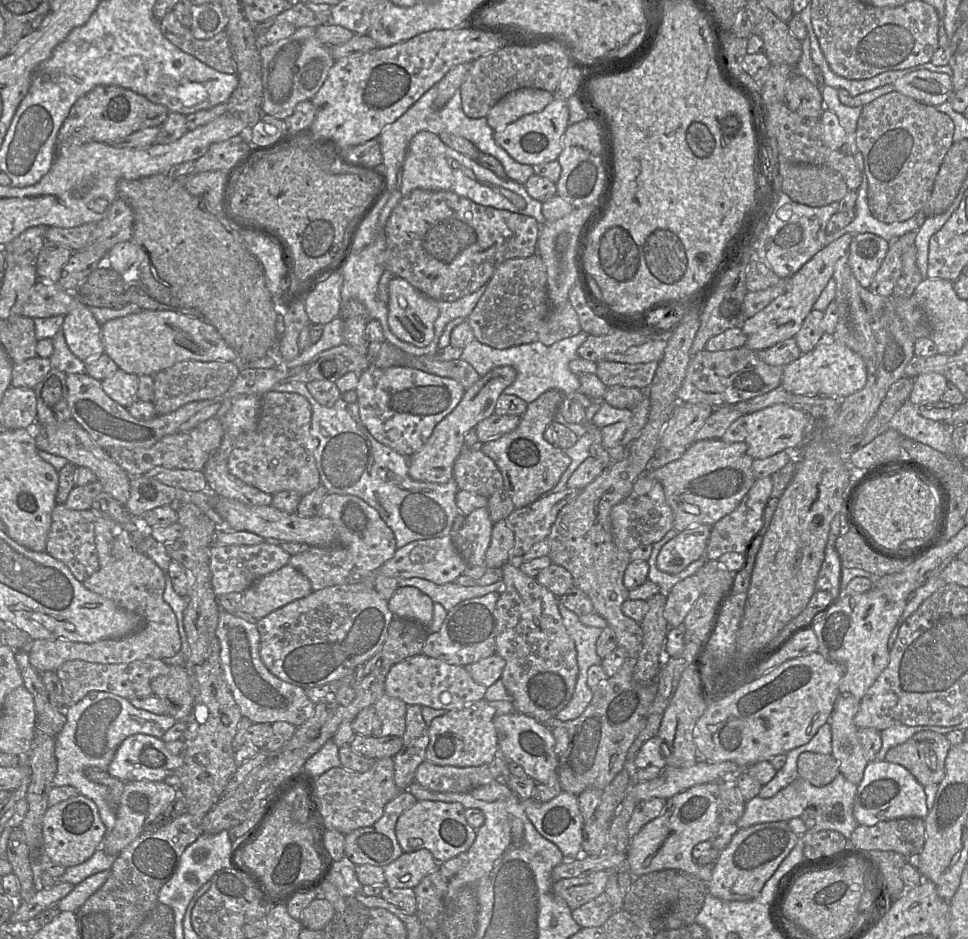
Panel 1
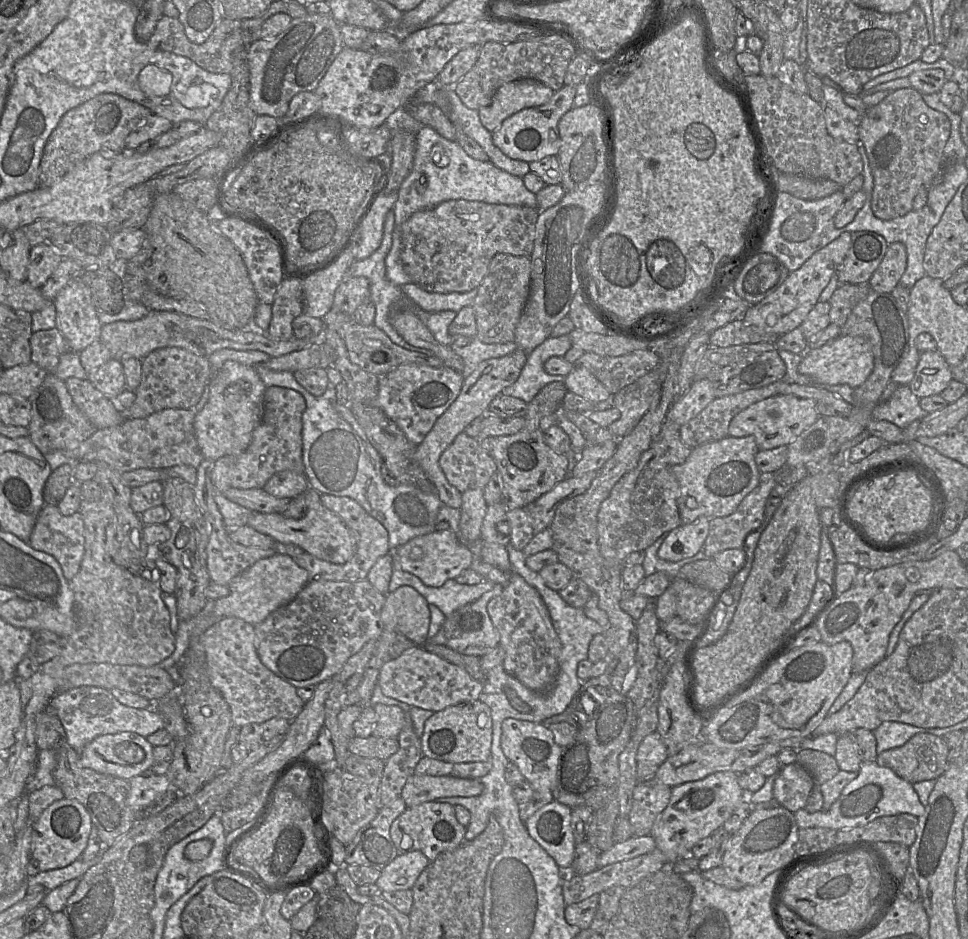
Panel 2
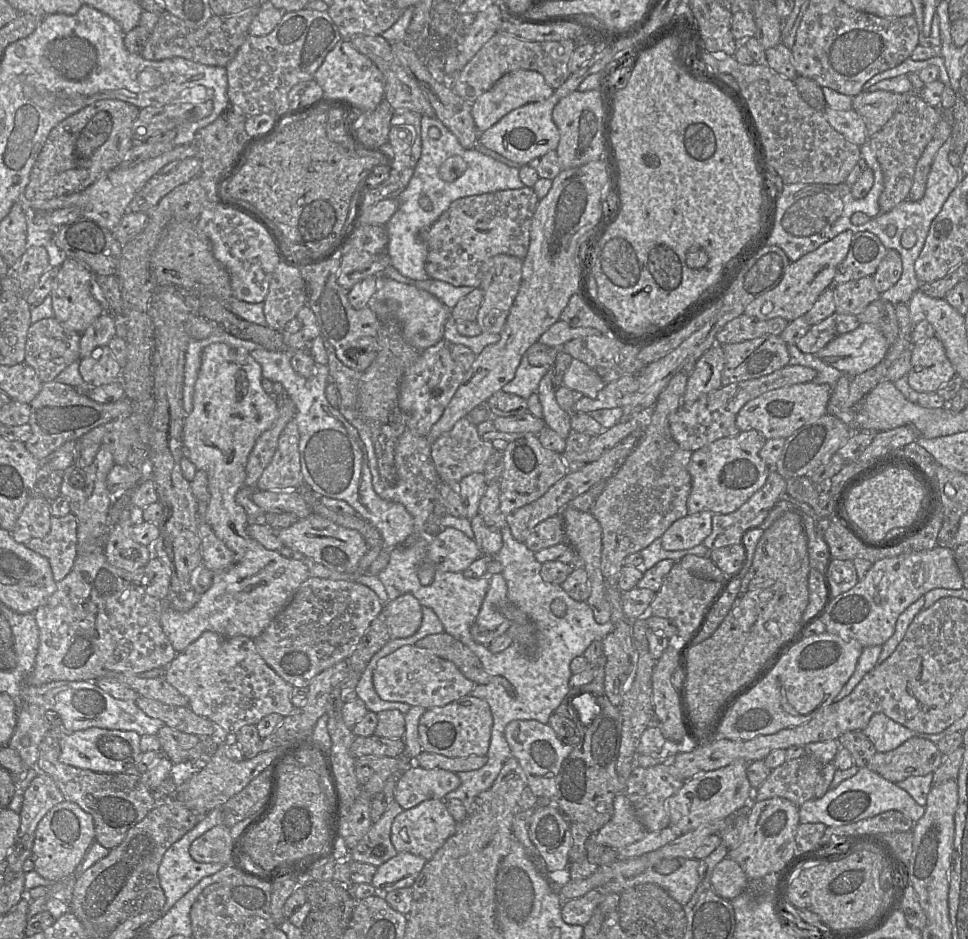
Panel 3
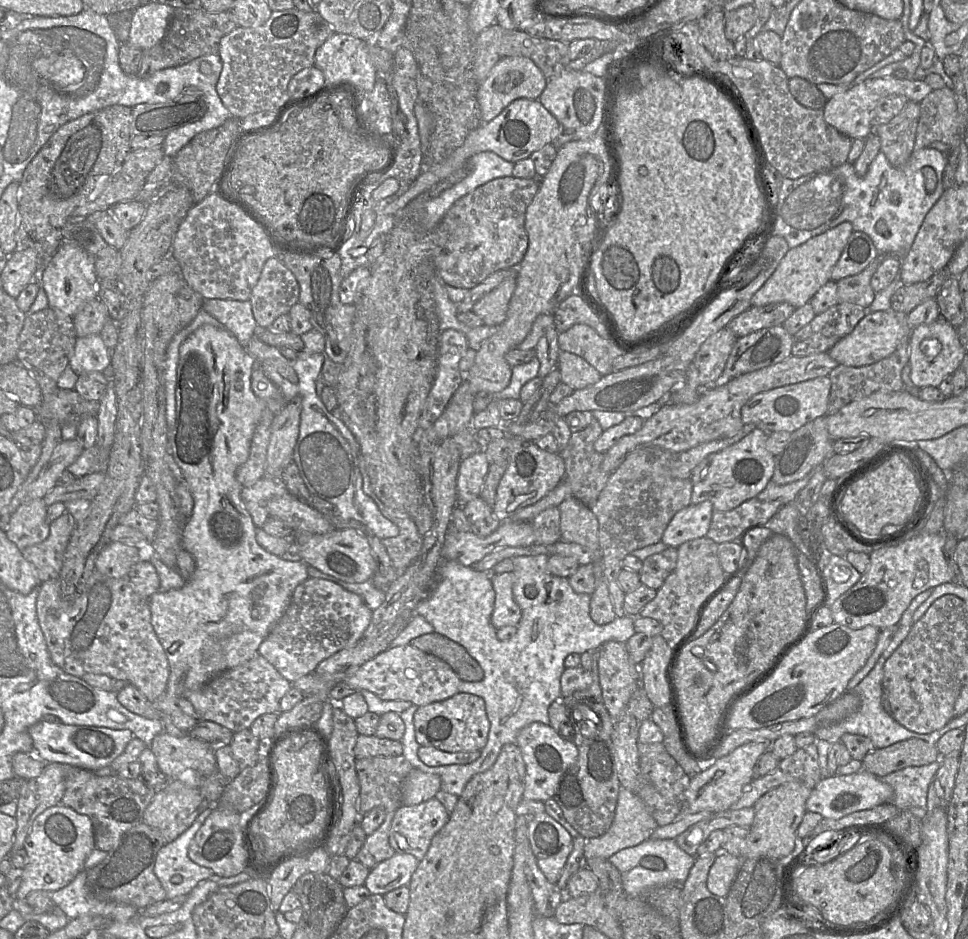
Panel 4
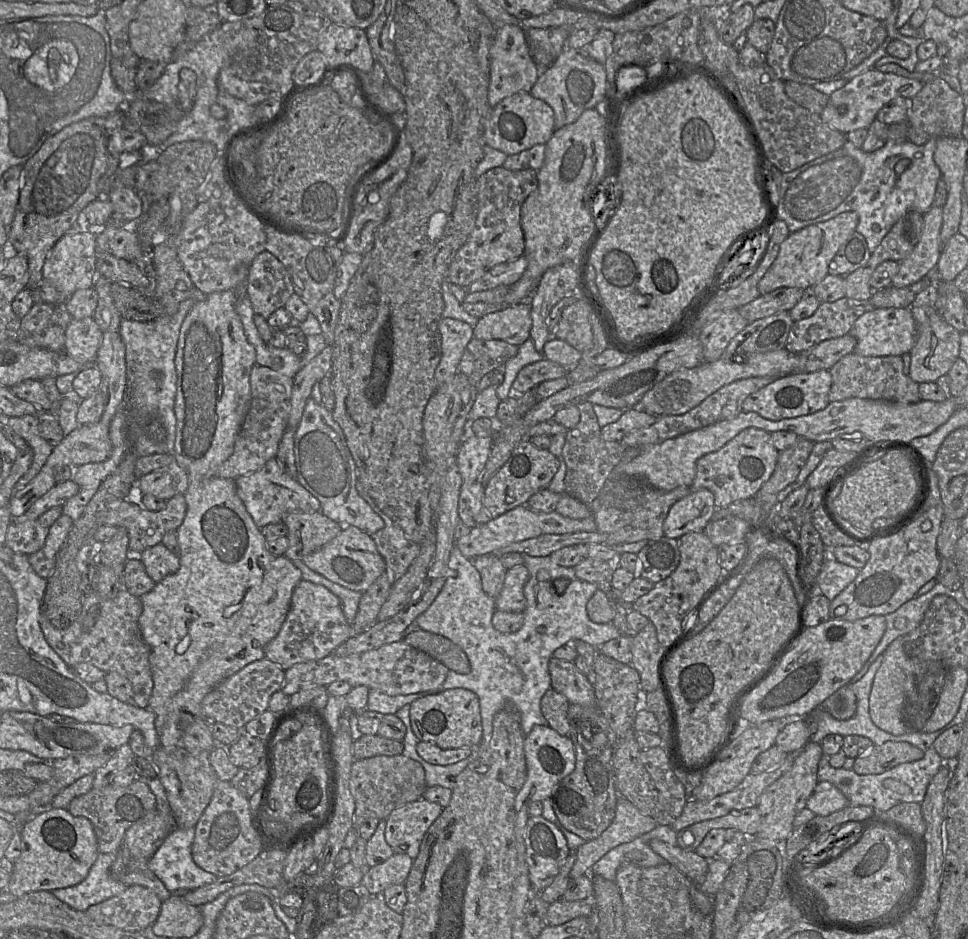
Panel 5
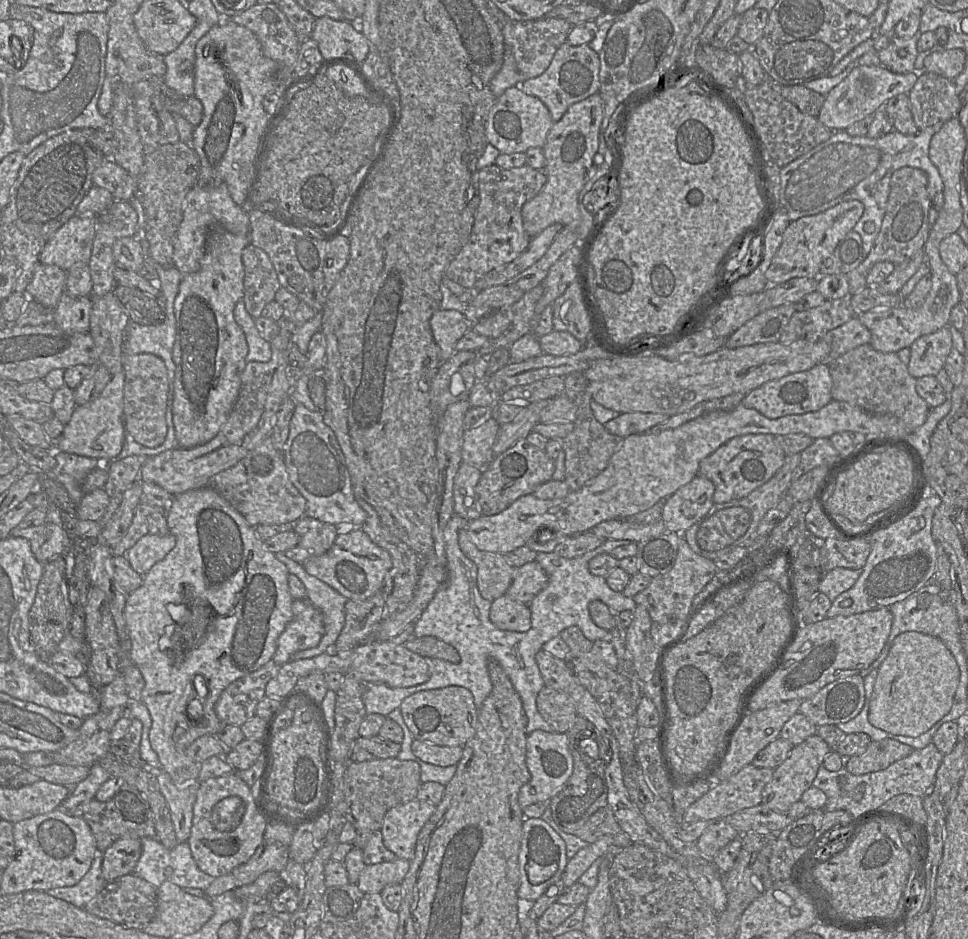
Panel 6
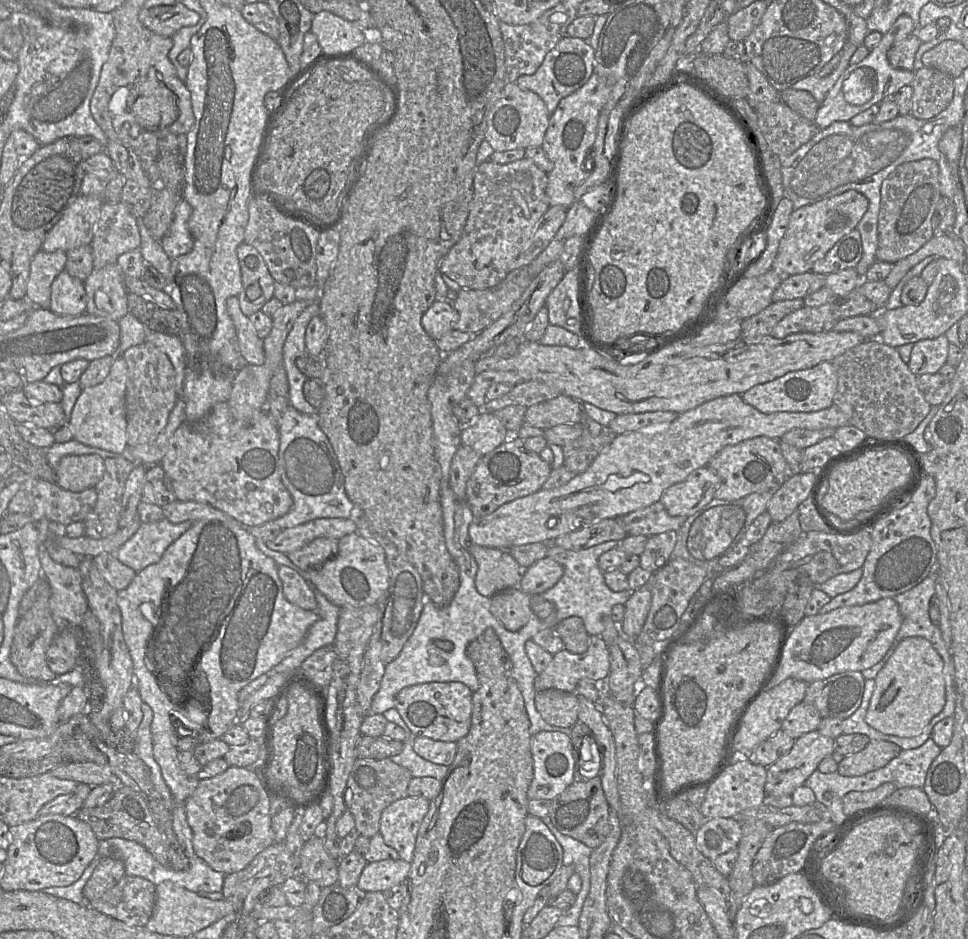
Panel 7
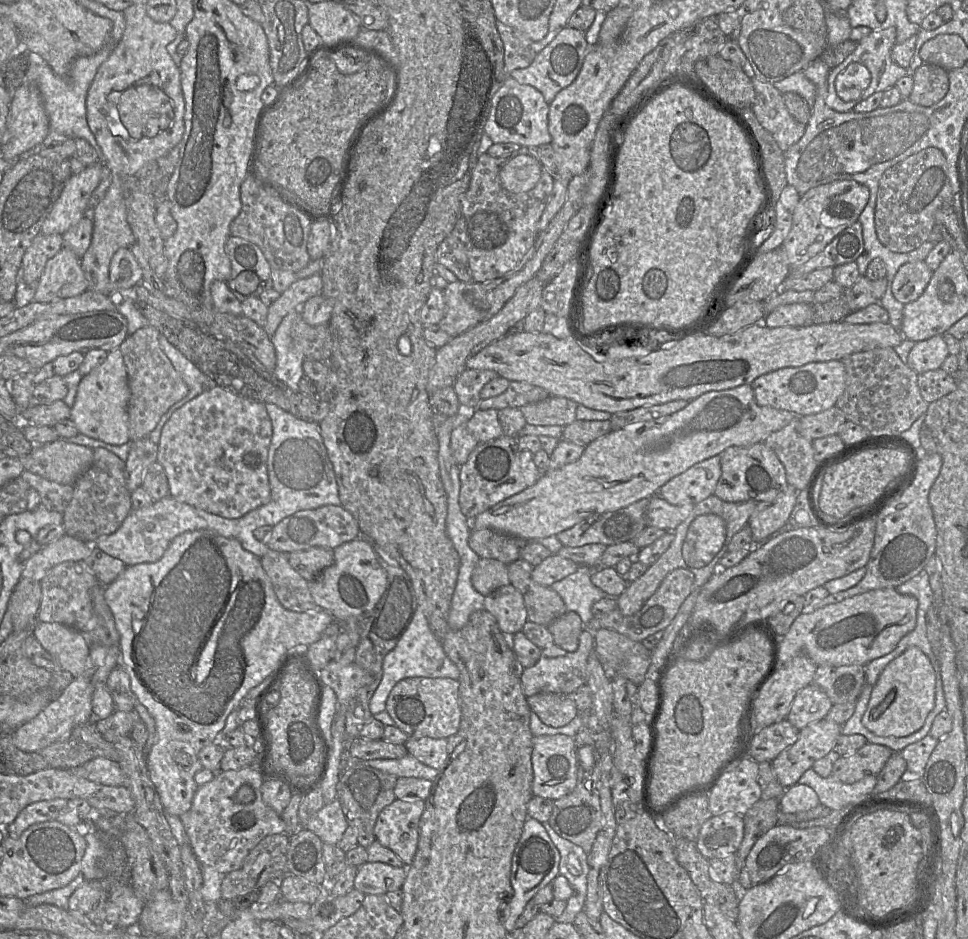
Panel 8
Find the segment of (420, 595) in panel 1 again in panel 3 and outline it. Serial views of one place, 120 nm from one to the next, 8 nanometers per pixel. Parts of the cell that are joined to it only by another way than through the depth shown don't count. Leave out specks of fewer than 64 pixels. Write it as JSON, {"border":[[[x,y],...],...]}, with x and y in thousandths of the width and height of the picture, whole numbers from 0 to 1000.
{"border":[[[424,632],[397,642],[397,655],[404,679],[420,679],[436,663],[436,645]]]}

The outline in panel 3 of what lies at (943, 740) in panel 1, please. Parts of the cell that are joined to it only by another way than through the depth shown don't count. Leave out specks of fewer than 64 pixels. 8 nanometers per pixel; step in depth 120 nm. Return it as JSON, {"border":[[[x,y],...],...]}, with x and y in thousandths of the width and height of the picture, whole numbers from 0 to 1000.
{"border":[[[943,785],[924,799],[905,801],[896,817],[915,831],[928,834],[940,826],[965,823],[973,812],[973,805],[967,791]]]}

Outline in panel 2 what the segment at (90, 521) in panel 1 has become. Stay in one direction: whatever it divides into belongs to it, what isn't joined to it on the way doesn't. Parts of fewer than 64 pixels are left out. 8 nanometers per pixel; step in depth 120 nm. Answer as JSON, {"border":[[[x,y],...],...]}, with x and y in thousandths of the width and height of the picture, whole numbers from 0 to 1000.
{"border":[[[49,537],[41,544],[29,579],[36,586],[54,591],[62,601],[66,614],[72,619],[82,608],[87,591],[87,555],[80,544],[66,550],[59,538]]]}

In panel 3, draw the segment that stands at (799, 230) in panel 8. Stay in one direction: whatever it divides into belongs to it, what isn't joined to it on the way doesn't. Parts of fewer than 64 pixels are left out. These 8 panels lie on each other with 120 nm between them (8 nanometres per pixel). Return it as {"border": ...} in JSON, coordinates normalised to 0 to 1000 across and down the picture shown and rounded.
{"border":[[[874,245],[823,278],[816,279],[804,304],[773,324],[769,334],[783,341],[807,338],[814,343],[831,337],[845,316],[861,305],[861,296],[875,273],[881,249],[879,245]]]}

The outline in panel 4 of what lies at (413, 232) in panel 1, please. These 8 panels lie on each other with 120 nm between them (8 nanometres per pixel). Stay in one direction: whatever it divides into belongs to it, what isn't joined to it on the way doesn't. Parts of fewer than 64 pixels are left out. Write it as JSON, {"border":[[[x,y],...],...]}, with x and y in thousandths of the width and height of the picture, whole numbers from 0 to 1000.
{"border":[[[556,187],[517,188],[493,199],[467,218],[455,237],[455,242],[463,248],[463,257],[457,268],[448,276],[449,288],[461,302],[471,307],[488,308],[514,288],[536,283],[545,265],[543,224],[557,199]]]}

